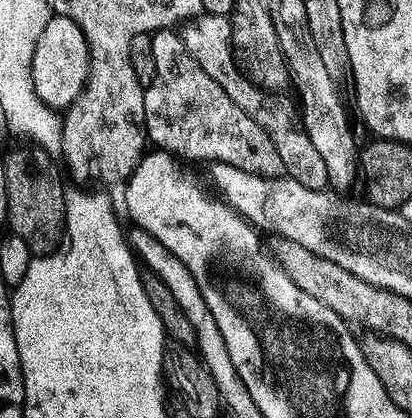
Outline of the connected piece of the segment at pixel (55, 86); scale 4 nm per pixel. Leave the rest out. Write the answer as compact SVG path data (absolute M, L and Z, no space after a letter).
M48 17L45 32L37 36L33 48L31 79L37 96L44 105L56 112L66 111L87 87L87 78L91 75L91 53L87 41L81 37L77 24Z

